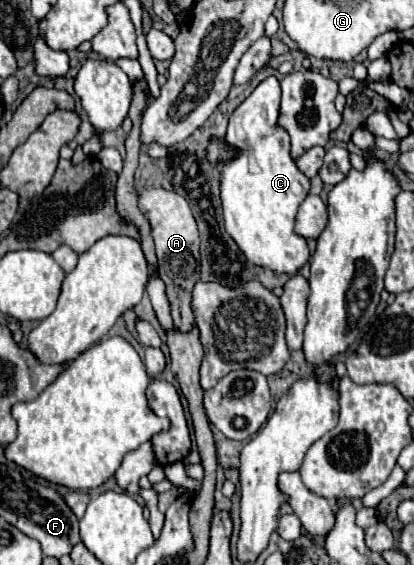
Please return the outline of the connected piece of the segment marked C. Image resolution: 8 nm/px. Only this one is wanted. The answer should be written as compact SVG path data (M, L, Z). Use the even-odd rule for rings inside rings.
M268 77L230 115L230 125L224 139L238 149L238 157L222 165L220 197L226 231L242 249L246 259L252 265L294 275L310 259L306 239L294 231L296 211L310 191L310 179L300 173L292 161L286 131L274 127L278 107L280 83L276 77Z

